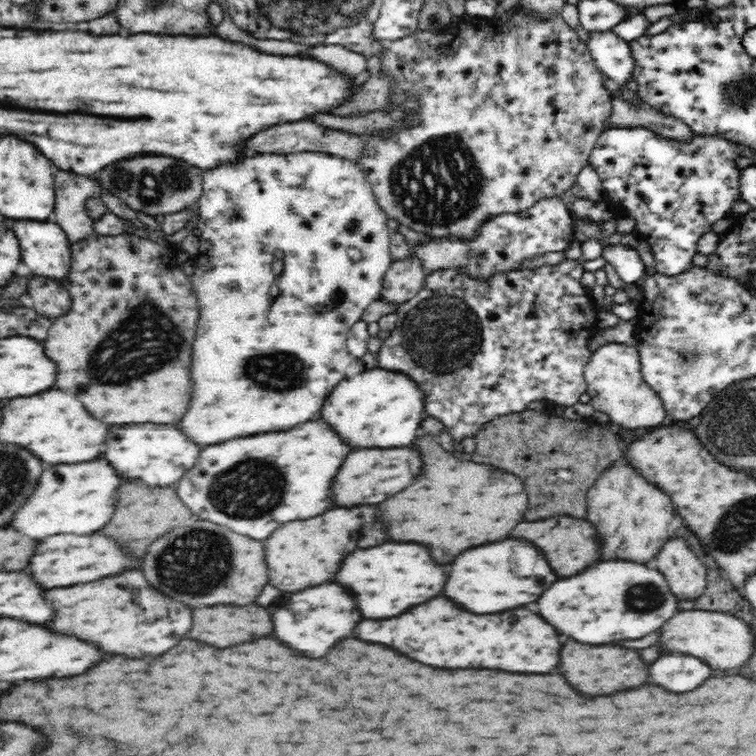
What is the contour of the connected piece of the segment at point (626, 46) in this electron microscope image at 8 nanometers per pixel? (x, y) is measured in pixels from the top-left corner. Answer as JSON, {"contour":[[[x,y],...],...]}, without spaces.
{"contour":[[[609,30],[588,32],[585,45],[605,78],[612,78],[618,84],[629,79],[635,68],[635,58],[632,58],[629,41]]]}

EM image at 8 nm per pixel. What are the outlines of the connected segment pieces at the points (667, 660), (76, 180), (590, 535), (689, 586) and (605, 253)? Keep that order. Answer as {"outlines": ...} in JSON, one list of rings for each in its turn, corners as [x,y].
{"outlines":[[[[662,656],[652,664],[652,682],[662,684],[670,692],[696,690],[712,676],[712,668],[694,656]]],[[[56,172],[56,220],[69,241],[87,238],[95,232],[87,215],[87,200],[99,196],[96,180],[74,172]]],[[[554,516],[544,522],[534,522],[534,524],[518,524],[512,532],[514,538],[524,538],[540,546],[550,560],[552,568],[560,576],[576,576],[576,572],[584,572],[588,564],[596,564],[600,560],[600,548],[596,548],[596,528],[588,524],[586,520],[576,520],[568,516]]],[[[684,538],[668,540],[652,564],[664,574],[680,600],[696,600],[707,590],[709,572]]],[[[603,243],[601,257],[615,268],[618,276],[626,284],[639,285],[641,283],[642,276],[645,275],[646,266],[640,258],[640,253],[634,247],[629,247],[622,243]]]]}

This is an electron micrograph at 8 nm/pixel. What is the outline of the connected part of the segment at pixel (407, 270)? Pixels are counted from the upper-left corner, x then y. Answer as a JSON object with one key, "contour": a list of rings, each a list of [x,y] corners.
{"contour":[[[406,257],[394,261],[384,275],[380,298],[397,305],[412,300],[424,288],[426,276],[420,259]]]}

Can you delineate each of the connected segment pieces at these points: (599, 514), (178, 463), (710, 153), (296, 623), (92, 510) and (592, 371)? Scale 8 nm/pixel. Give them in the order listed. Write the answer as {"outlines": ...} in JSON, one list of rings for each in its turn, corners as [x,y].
{"outlines":[[[[624,452],[620,460],[612,464],[612,468],[607,468],[600,478],[586,491],[586,504],[588,518],[600,532],[604,558],[644,564],[646,560],[654,558],[660,552],[662,544],[668,540],[668,526],[676,516],[676,512],[672,512],[672,502],[664,492],[656,488],[656,484],[646,484],[648,480],[644,480],[636,468],[624,460]]],[[[136,424],[136,426],[114,426],[108,438],[106,458],[116,466],[116,470],[130,478],[140,478],[152,486],[168,486],[176,484],[192,464],[200,458],[202,448],[192,444],[184,432],[176,426],[164,424]]],[[[624,126],[605,129],[600,134],[600,138],[596,140],[596,146],[592,149],[589,164],[602,181],[604,196],[606,197],[605,201],[607,201],[619,215],[630,216],[636,220],[637,225],[635,232],[637,232],[642,240],[650,244],[653,254],[653,265],[656,267],[657,272],[666,276],[676,276],[692,266],[692,264],[699,262],[696,253],[696,242],[698,242],[698,238],[705,232],[710,231],[710,226],[712,226],[714,222],[718,222],[720,218],[726,217],[728,210],[730,210],[730,206],[732,206],[734,202],[740,200],[738,170],[732,166],[732,160],[736,158],[736,155],[738,155],[738,144],[726,142],[718,133],[710,134],[709,136],[695,136],[694,134],[692,140],[686,142],[668,140],[667,137],[659,136],[655,132],[652,132],[651,129],[642,126]]],[[[326,584],[292,594],[274,612],[278,640],[304,652],[308,658],[324,658],[332,648],[336,648],[336,644],[340,644],[340,640],[346,640],[354,634],[360,620],[364,618],[360,612],[356,612],[356,600],[352,600],[348,590],[340,588],[340,584]]],[[[108,460],[50,466],[46,472],[40,472],[40,480],[36,480],[38,490],[32,488],[32,496],[28,496],[28,500],[20,500],[20,508],[24,504],[26,506],[16,514],[12,526],[30,538],[98,532],[108,524],[108,520],[112,520],[120,484],[124,484],[124,476],[116,476]]],[[[609,342],[592,353],[584,370],[587,393],[591,396],[590,404],[596,411],[610,414],[616,424],[624,428],[646,428],[658,426],[664,420],[666,412],[662,399],[648,386],[642,376],[640,351],[628,343]]]]}

